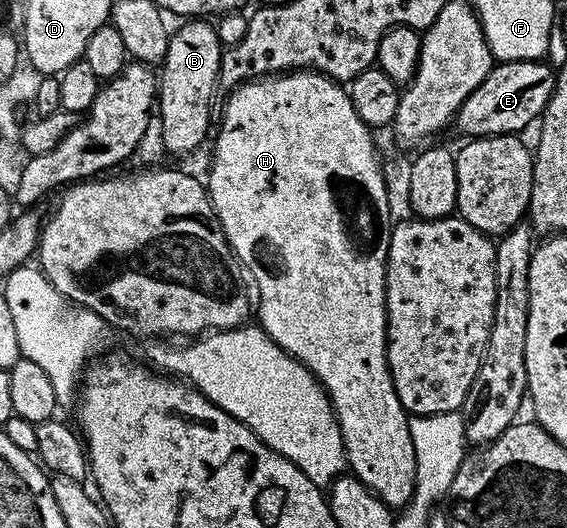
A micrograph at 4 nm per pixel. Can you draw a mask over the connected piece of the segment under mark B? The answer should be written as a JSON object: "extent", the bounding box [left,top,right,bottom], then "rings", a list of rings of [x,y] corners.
{"extent":[157,18,225,152],"rings":[[[191,18],[170,33],[167,53],[157,76],[157,124],[163,127],[163,144],[171,152],[191,152],[207,136],[211,124],[211,95],[219,83],[219,63],[225,48],[219,43],[215,24]]]}

